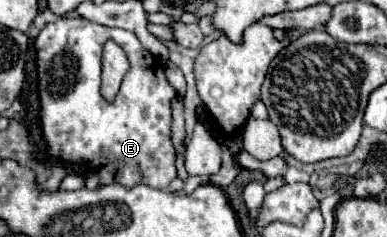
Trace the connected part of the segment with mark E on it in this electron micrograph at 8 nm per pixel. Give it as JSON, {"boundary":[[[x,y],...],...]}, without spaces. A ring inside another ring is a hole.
{"boundary":[[[60,17],[58,21],[46,25],[36,37],[36,53],[42,103],[42,131],[48,143],[48,153],[54,157],[62,157],[70,163],[90,161],[90,165],[100,175],[100,185],[120,183],[124,187],[132,187],[138,183],[146,183],[154,189],[168,189],[170,181],[176,177],[176,153],[170,141],[170,101],[176,97],[176,91],[168,83],[164,67],[140,45],[138,37],[126,29],[100,27],[98,23],[84,17]],[[108,39],[116,41],[130,61],[130,71],[124,75],[114,103],[108,103],[100,93],[100,57],[102,47]]]}

